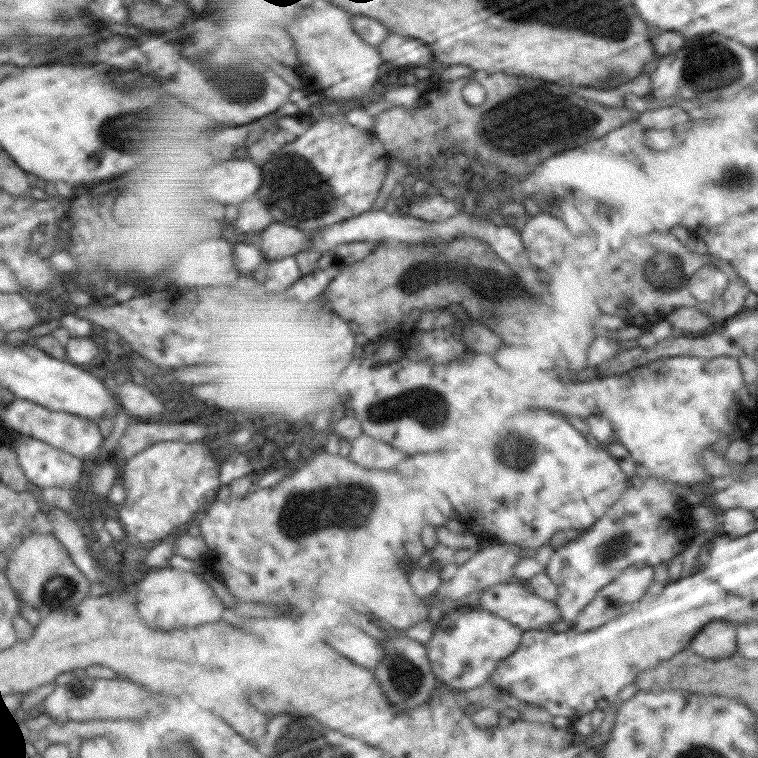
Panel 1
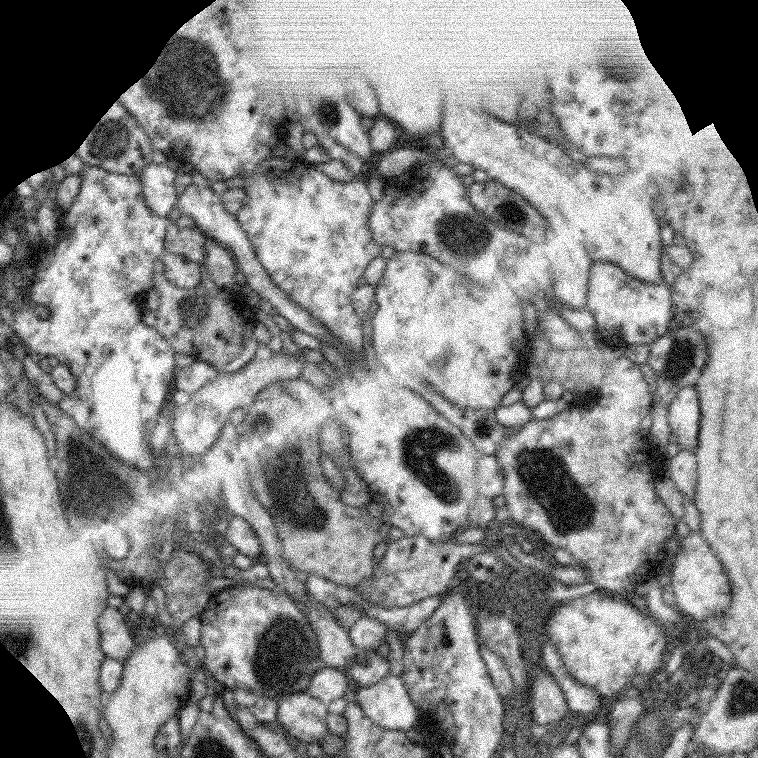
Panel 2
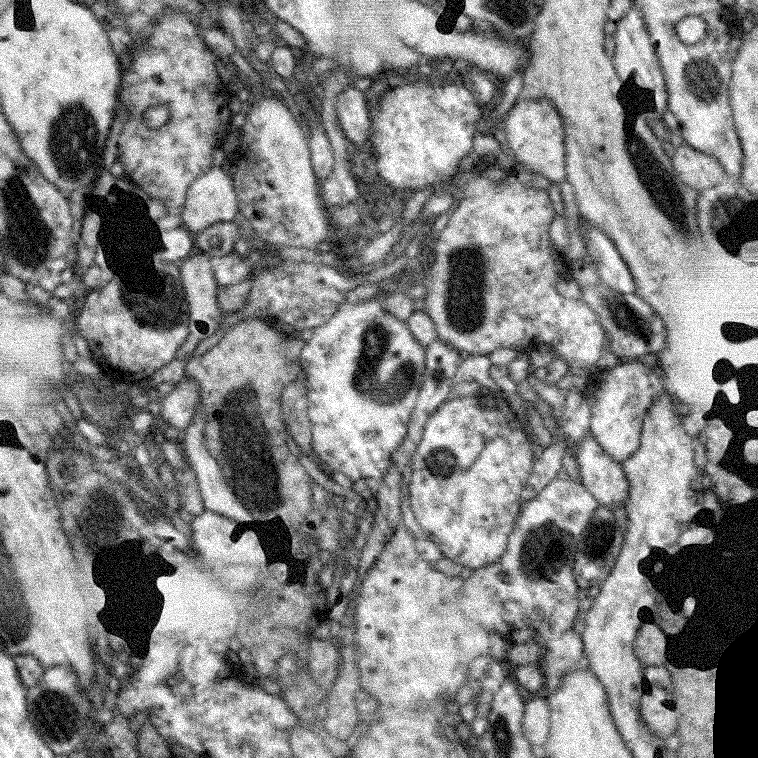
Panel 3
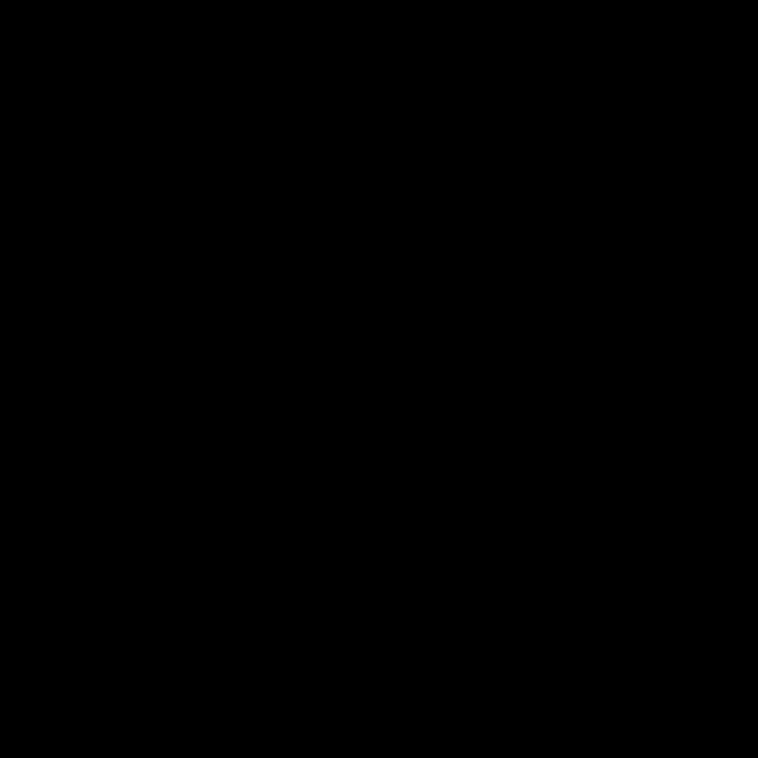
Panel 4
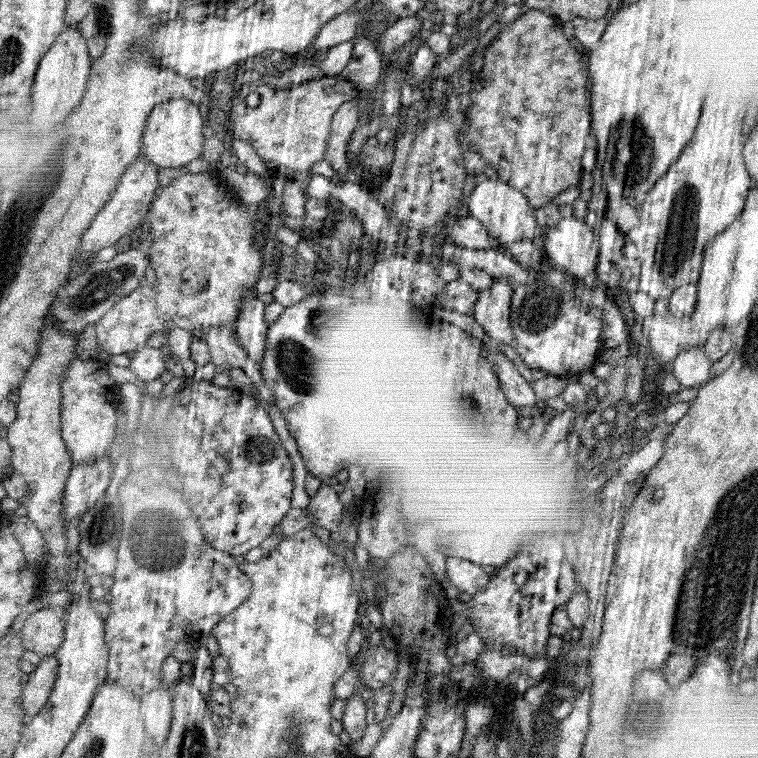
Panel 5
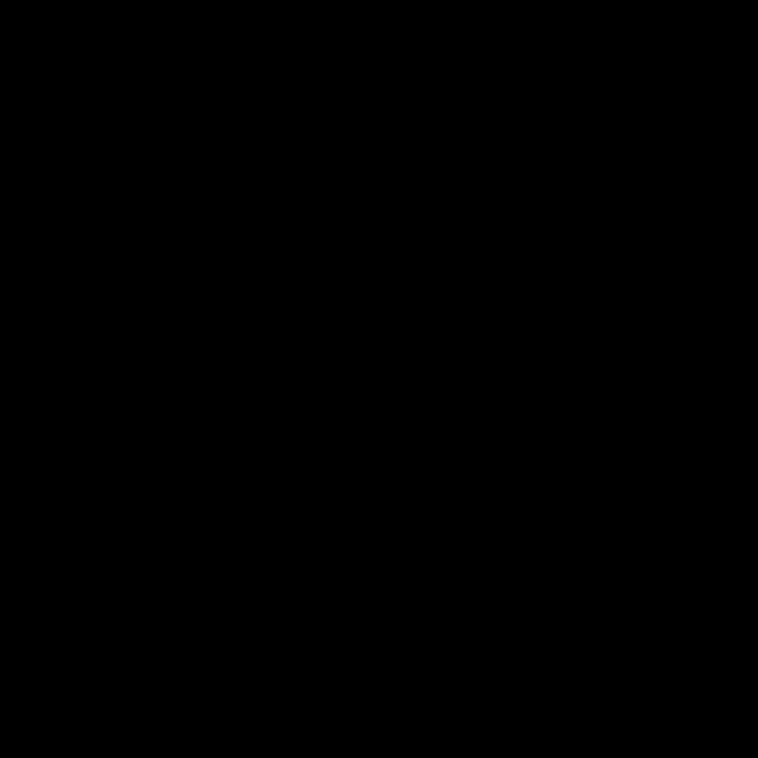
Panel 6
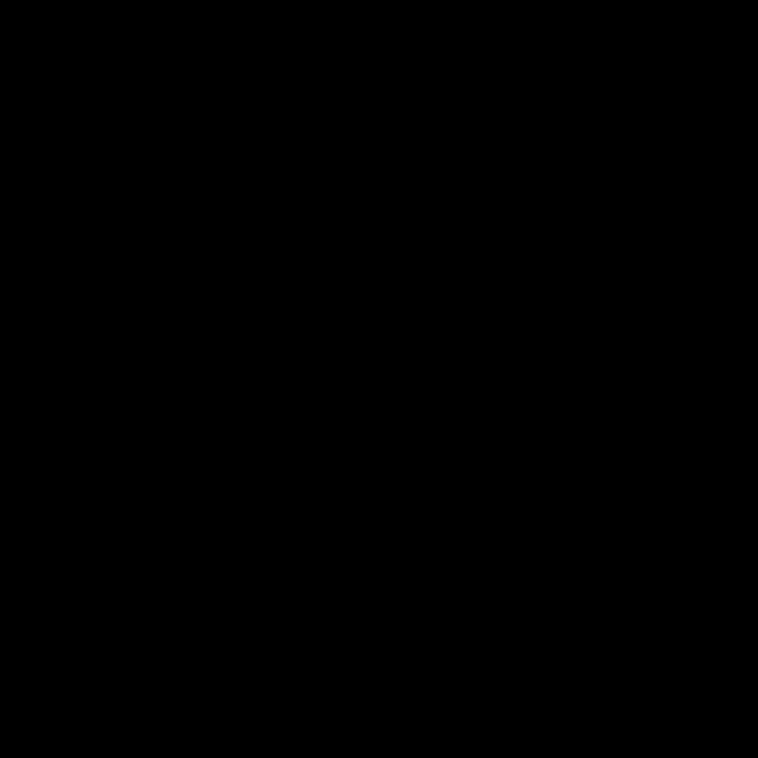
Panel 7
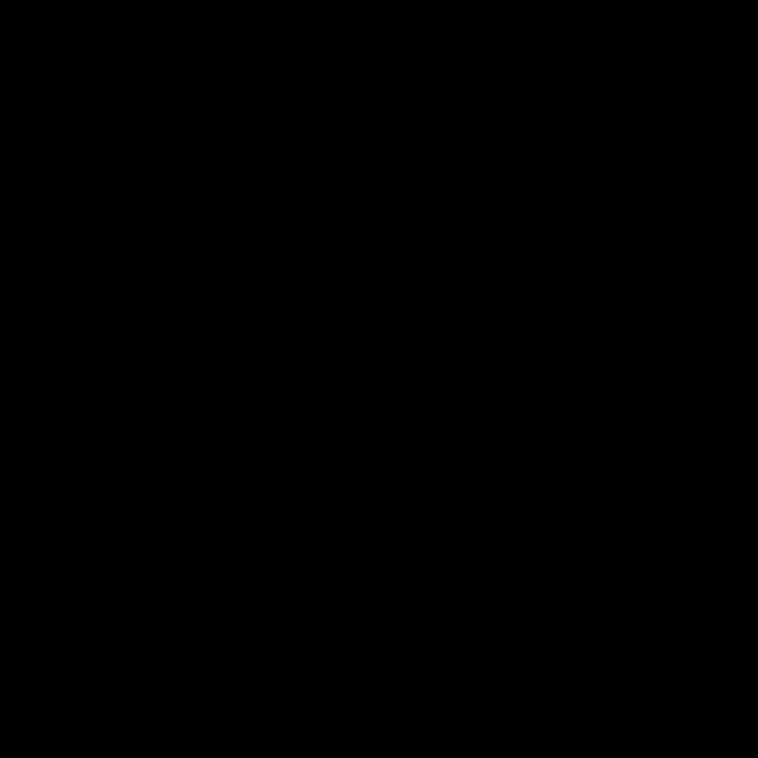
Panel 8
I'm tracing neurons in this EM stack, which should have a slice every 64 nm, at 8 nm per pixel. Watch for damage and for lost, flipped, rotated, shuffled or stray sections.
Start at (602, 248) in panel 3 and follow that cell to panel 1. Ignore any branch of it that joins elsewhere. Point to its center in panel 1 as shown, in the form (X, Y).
(351, 639)

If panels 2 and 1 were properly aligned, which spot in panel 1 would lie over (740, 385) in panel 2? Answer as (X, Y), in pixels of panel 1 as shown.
(351, 706)

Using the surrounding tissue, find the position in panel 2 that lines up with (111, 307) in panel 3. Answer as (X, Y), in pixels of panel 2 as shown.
(243, 662)

